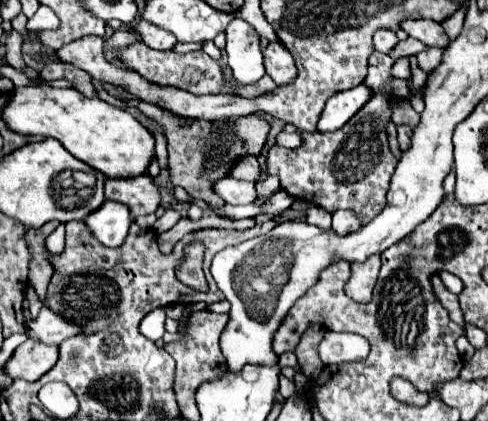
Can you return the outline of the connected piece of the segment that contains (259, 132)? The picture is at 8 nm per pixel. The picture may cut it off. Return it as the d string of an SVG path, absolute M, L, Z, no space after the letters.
M140 101L138 109L154 119L162 129L168 139L168 163L170 163L170 181L174 185L180 185L186 189L186 193L194 199L206 201L210 207L218 209L220 217L228 217L222 211L224 201L216 195L214 191L214 181L228 177L232 167L236 165L238 159L246 155L258 157L266 137L270 133L270 123L262 115L246 115L246 117L230 117L230 119L216 119L216 121L206 121L206 119L196 119L196 121L184 121L170 111L164 111L160 107L154 107L150 103Z

